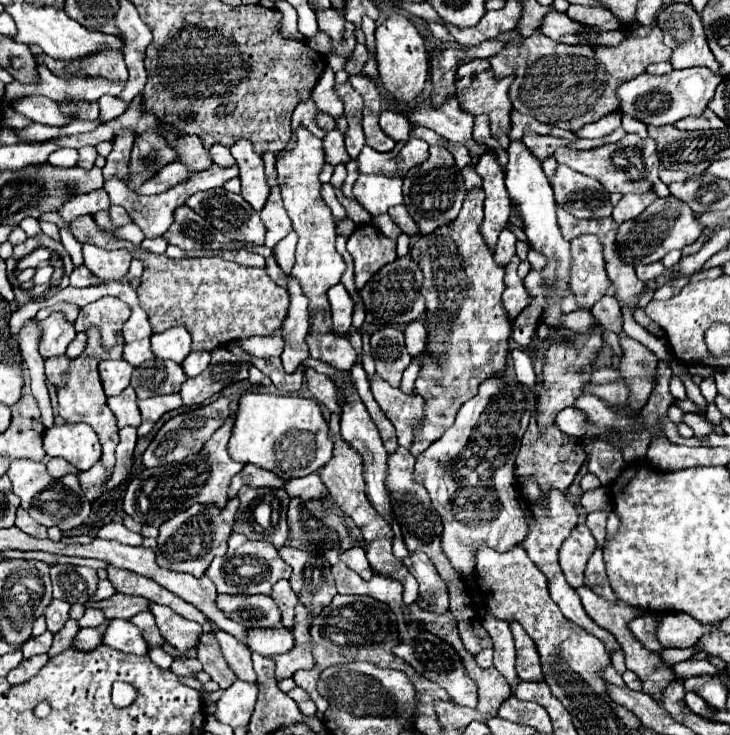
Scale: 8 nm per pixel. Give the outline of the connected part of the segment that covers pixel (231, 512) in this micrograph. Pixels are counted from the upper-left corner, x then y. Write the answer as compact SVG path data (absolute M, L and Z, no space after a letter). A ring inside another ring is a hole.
M239 497L229 499L223 509L215 505L211 507L211 505L197 503L197 505L191 505L187 511L177 513L173 519L165 521L159 527L159 537L157 537L157 543L159 543L159 549L155 551L157 565L169 571L203 577L213 557L223 557L227 553L227 539L235 523L237 509L239 509Z

